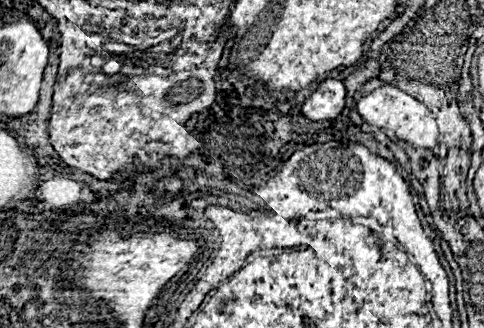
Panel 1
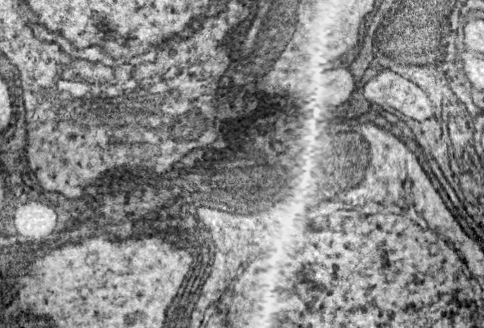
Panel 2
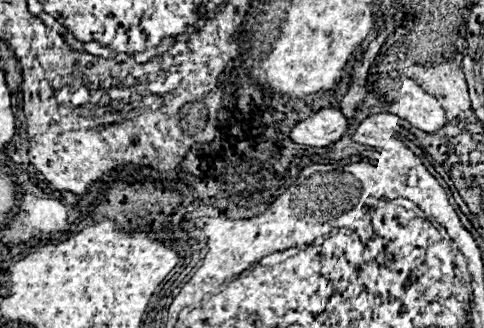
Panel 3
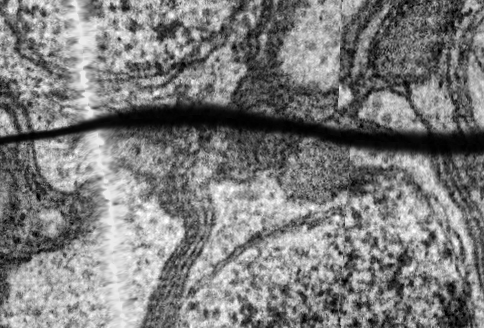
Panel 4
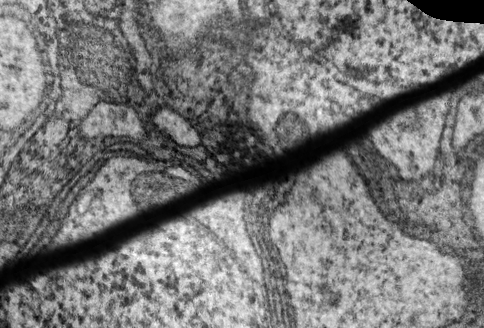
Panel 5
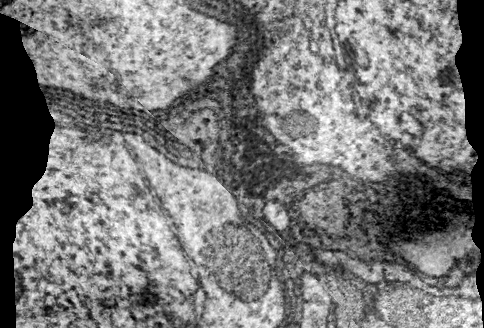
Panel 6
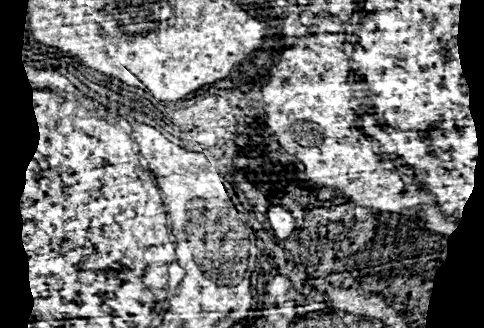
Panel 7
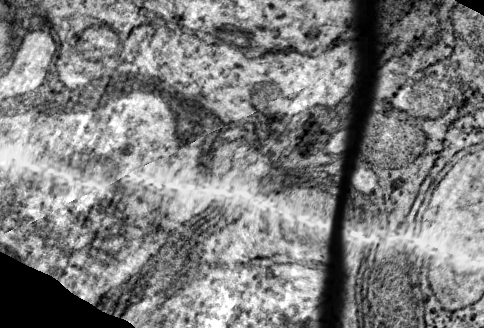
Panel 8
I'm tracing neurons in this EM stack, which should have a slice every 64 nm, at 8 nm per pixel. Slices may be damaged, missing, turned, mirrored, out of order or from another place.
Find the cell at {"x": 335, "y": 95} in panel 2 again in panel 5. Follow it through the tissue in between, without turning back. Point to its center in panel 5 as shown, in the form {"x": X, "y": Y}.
{"x": 167, "y": 122}

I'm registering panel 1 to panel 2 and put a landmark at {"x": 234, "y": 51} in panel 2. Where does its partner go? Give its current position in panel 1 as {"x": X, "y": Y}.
{"x": 238, "y": 21}

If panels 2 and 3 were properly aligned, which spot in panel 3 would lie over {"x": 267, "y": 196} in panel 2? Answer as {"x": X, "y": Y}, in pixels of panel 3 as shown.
{"x": 269, "y": 200}

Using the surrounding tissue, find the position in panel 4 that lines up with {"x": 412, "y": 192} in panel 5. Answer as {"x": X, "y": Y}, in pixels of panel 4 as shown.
{"x": 59, "y": 202}

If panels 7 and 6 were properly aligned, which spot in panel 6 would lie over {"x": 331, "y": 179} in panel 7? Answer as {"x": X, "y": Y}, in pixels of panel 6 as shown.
{"x": 321, "y": 164}

